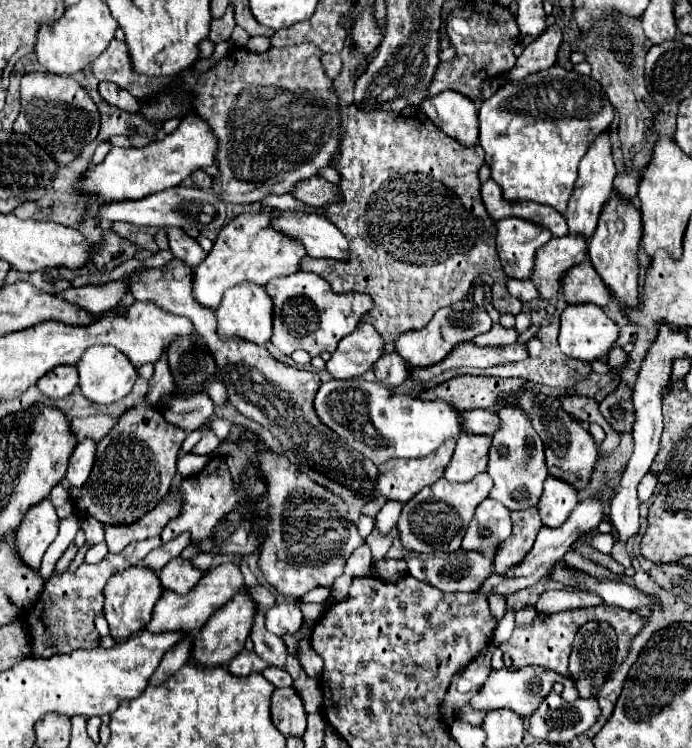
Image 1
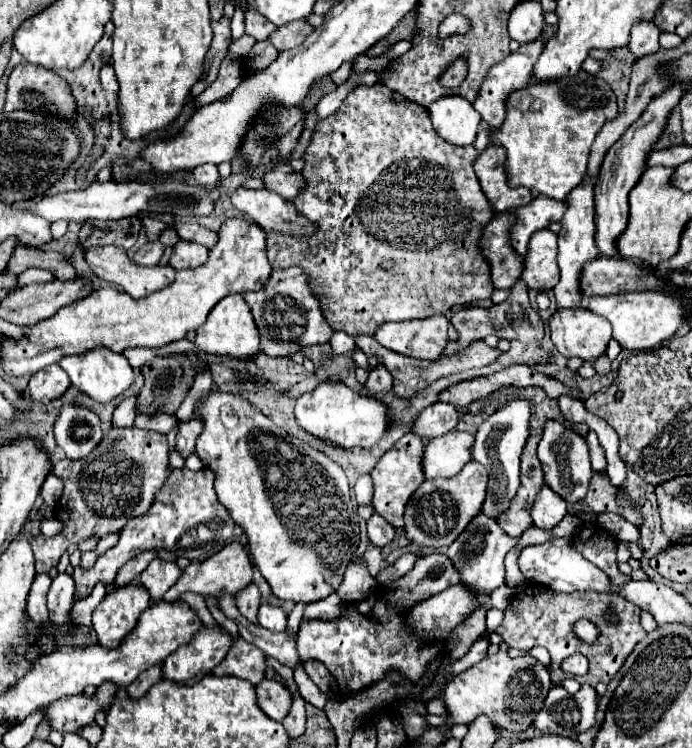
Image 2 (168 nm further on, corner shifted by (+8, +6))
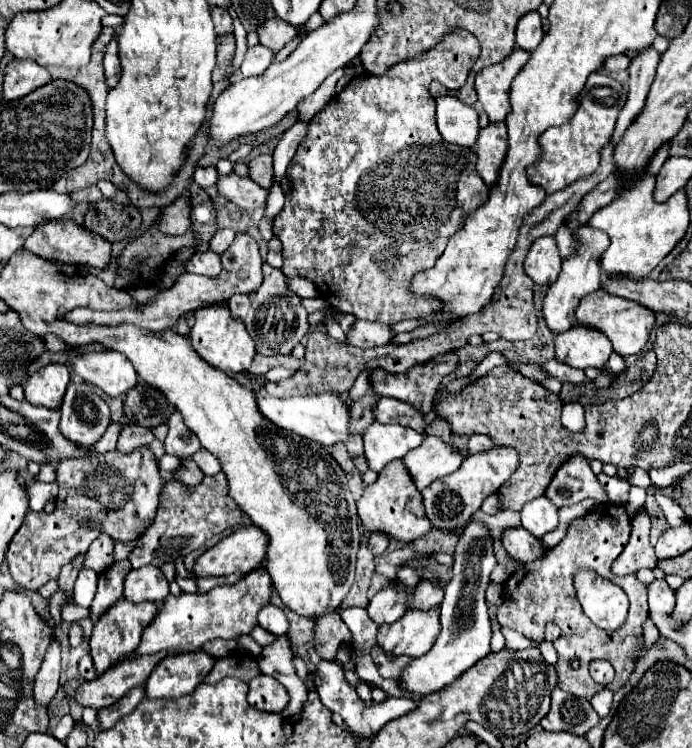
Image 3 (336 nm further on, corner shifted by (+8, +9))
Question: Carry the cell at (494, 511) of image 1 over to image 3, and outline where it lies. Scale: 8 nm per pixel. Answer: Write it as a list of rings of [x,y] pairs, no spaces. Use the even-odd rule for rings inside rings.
[[[470,521],[462,531],[454,551],[452,579],[448,581],[444,591],[446,595],[442,601],[442,615],[440,615],[442,631],[434,647],[426,655],[414,659],[398,677],[404,689],[426,697],[450,685],[456,677],[460,677],[466,669],[470,669],[476,661],[480,661],[490,653],[492,631],[490,631],[490,619],[488,619],[488,607],[486,607],[484,595],[492,581],[490,575],[496,567],[492,545],[494,545],[494,539],[490,535],[490,529],[482,521]]]

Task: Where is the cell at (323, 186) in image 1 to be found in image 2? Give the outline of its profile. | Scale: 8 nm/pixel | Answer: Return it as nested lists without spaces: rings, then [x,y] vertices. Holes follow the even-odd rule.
[[[276,164],[274,168],[270,168],[262,176],[262,182],[264,182],[264,188],[280,194],[286,200],[292,200],[304,188],[302,174],[294,172],[288,164]]]

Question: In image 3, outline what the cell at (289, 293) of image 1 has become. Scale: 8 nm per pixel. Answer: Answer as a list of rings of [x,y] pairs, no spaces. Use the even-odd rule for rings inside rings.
[[[264,263],[264,283],[252,295],[232,295],[228,307],[234,317],[242,319],[260,355],[288,355],[308,335],[310,323],[302,299],[288,289],[288,279],[280,269]]]

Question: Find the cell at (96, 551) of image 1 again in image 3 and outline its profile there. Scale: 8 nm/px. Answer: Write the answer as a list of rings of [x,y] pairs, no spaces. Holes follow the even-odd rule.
[[[80,569],[78,579],[74,583],[74,603],[80,607],[90,607],[92,599],[96,595],[96,583],[98,583],[98,575],[92,569]]]

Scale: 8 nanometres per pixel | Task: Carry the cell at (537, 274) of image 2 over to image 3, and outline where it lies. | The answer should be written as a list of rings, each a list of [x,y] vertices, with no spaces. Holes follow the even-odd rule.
[[[540,237],[530,247],[526,261],[524,261],[524,269],[526,269],[526,275],[534,283],[550,285],[556,281],[556,277],[560,273],[560,263],[562,263],[562,257],[560,257],[556,239]]]

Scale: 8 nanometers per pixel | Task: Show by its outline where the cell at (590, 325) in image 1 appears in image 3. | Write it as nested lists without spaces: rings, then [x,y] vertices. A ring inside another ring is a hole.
[[[574,325],[564,333],[556,333],[554,345],[556,357],[578,369],[602,369],[612,353],[612,343],[608,343],[608,337],[602,331],[580,325]]]

